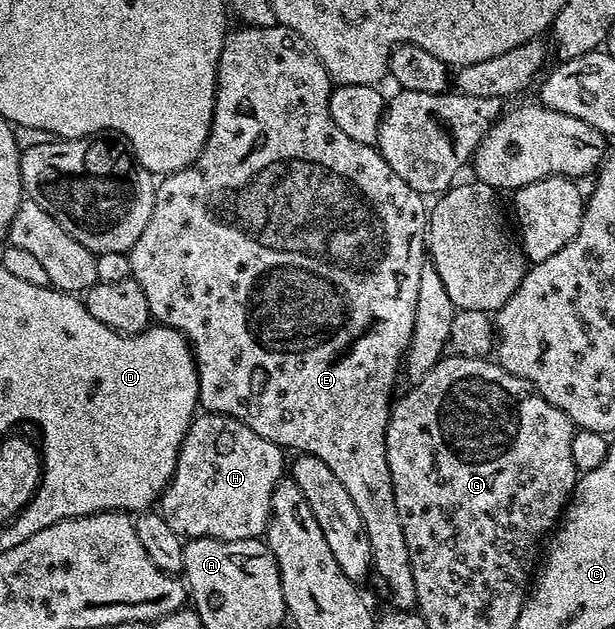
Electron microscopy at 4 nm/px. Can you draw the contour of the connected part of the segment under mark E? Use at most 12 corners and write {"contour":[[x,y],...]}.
{"contour":[[237,28],[128,251],[207,413],[347,487],[417,609],[387,435],[427,201]]}

